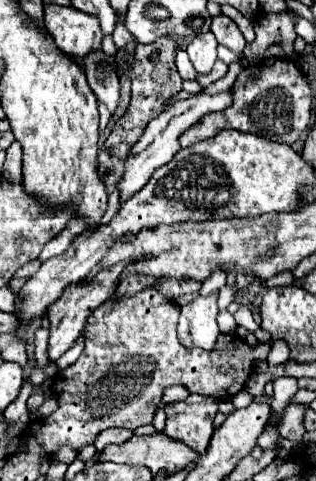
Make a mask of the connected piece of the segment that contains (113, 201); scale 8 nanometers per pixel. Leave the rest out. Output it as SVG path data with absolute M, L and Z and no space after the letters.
M113 192L113 194L109 196L109 208L107 208L107 214L103 216L103 224L111 222L111 218L119 212L119 206L121 206L121 202L119 202L119 194Z

